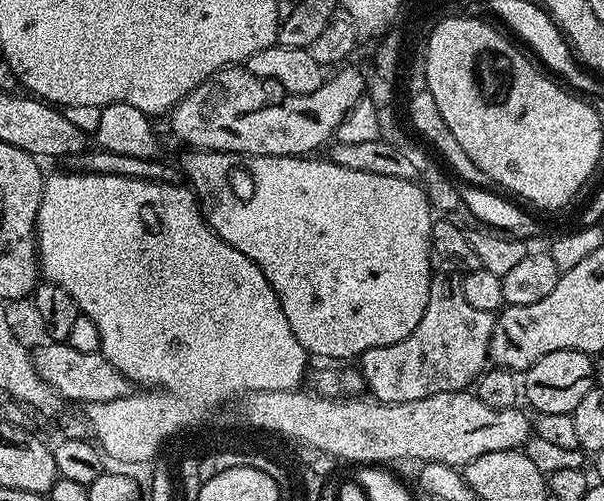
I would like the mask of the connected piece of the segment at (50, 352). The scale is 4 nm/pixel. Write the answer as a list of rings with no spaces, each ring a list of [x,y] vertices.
[[[45,341],[42,347],[34,346],[31,354],[37,375],[43,377],[43,381],[47,381],[47,385],[51,385],[62,400],[74,399],[77,403],[88,405],[115,401],[130,394],[130,380],[100,353],[79,353],[79,349],[71,349],[67,341]]]

